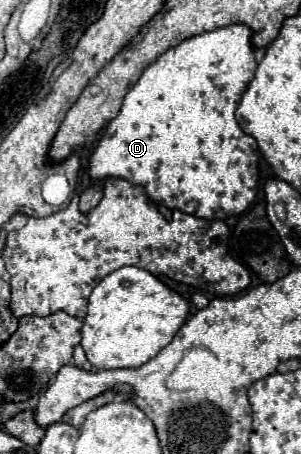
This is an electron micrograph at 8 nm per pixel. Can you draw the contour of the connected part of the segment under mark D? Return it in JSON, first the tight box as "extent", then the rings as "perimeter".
{"extent":[88,23,260,221],"perimeter":[[[242,23],[194,35],[168,49],[142,73],[124,97],[120,113],[106,125],[88,161],[90,179],[122,177],[132,185],[144,187],[150,201],[208,221],[244,213],[256,199],[260,153],[256,139],[240,129],[234,111],[254,71],[256,49],[252,45],[252,29]]]}

